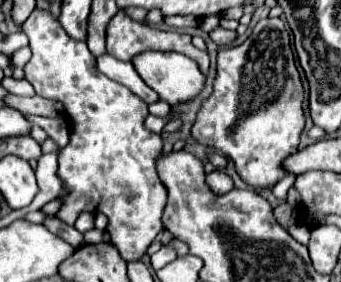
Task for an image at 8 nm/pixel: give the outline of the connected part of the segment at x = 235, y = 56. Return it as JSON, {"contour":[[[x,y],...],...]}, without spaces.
{"contour":[[[280,18],[260,20],[240,46],[222,50],[218,54],[218,76],[214,80],[214,90],[198,112],[198,118],[192,126],[192,138],[232,158],[244,182],[252,186],[274,186],[286,174],[282,170],[282,160],[298,150],[304,126],[304,88],[294,64],[288,30]]]}

